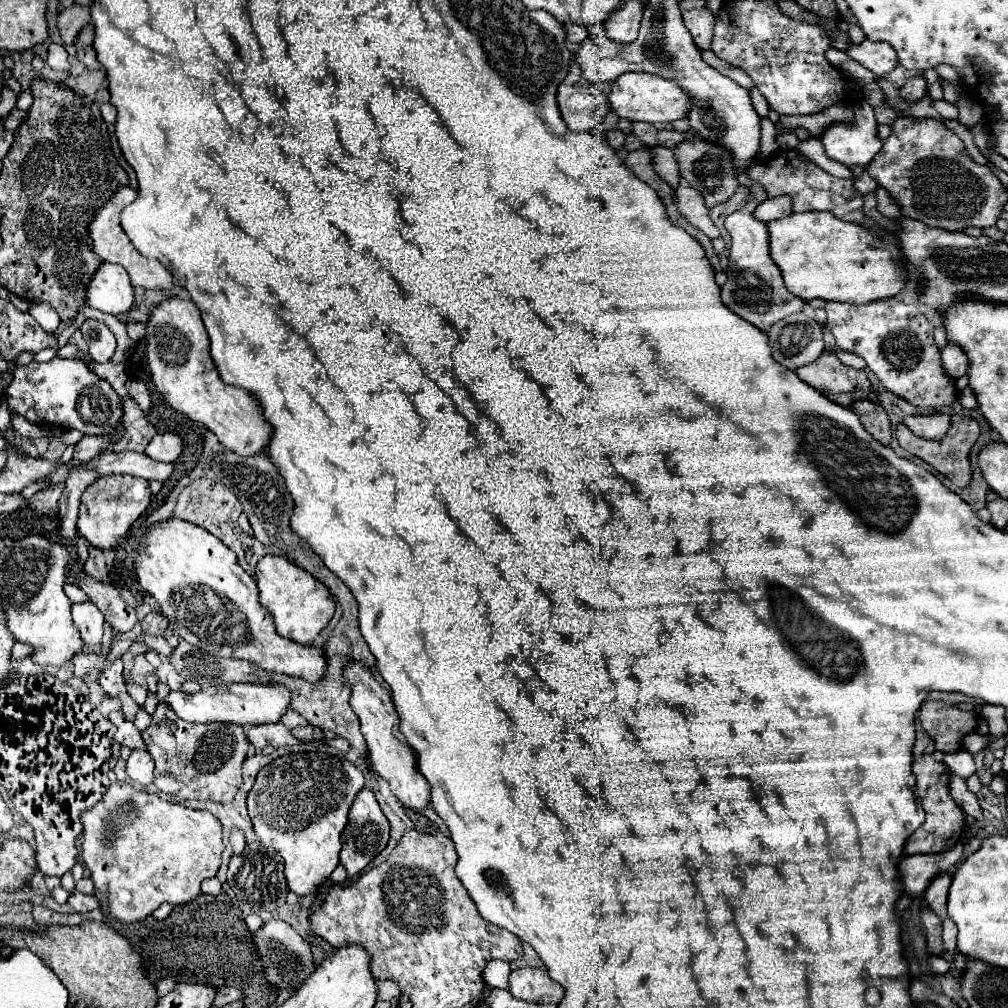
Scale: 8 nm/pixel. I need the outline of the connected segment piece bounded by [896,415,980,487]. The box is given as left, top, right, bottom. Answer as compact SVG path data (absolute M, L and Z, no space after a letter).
M952 415L952 425L946 433L944 439L940 441L928 441L928 439L920 439L916 435L912 435L912 431L908 427L904 427L902 423L898 425L898 431L896 431L896 439L900 443L900 447L904 451L910 451L912 455L920 457L922 461L926 461L928 465L932 465L936 471L940 471L942 475L946 475L954 485L958 487L966 487L970 483L970 463L968 463L968 453L970 453L970 447L974 445L974 441L978 439L980 435L980 427L978 423L968 417L968 415Z

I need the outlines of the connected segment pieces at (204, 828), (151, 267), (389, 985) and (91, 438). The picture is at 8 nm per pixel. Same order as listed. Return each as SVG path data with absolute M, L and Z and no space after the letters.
M114 783L110 785L108 793L102 797L102 801L90 809L88 813L82 815L82 821L84 821L84 841L82 841L82 857L84 857L84 863L86 867L90 869L90 877L94 881L94 887L102 893L108 895L108 909L110 909L110 915L118 921L118 923L134 923L134 921L140 921L142 917L148 917L152 915L160 903L168 901L172 905L184 905L188 903L190 899L198 897L200 895L200 881L206 879L206 877L214 877L222 865L222 851L224 851L224 843L222 843L222 823L220 819L216 819L210 811L198 811L198 809L190 809L190 807L184 807L184 805L178 805L178 803L172 803L172 801L166 801L166 799L160 799L158 795L150 795L150 793L144 793L144 791L136 791L130 783Z
M118 187L116 193L110 197L110 201L106 201L106 205L102 209L98 209L88 225L88 235L92 239L92 245L94 245L94 253L102 259L102 261L110 261L110 263L118 263L122 265L130 279L132 279L132 285L134 287L150 287L150 289L170 289L172 287L172 275L168 273L168 269L158 263L156 259L146 259L142 257L134 245L130 243L130 239L126 237L126 233L122 231L120 227L120 221L118 221L118 213L130 205L136 197L136 191L132 187Z
M376 981L376 989L378 989L378 999L382 1001L392 1001L396 995L400 995L398 985L394 985L392 981Z
M84 435L76 447L74 447L74 459L76 461L90 461L96 455L100 455L102 451L110 449L114 443L110 441L110 437L104 435Z

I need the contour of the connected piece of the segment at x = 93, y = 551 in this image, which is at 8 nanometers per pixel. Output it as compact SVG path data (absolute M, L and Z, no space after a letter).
M88 545L88 561L84 565L88 569L88 573L96 579L106 581L108 579L108 569L106 569L106 561L104 561L104 553L92 545Z

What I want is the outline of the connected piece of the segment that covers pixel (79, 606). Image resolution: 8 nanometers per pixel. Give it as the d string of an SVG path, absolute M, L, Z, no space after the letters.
M84 601L84 603L72 603L72 621L78 627L84 643L88 647L100 647L102 641L102 625L104 625L104 617L102 613L96 609L94 603Z

